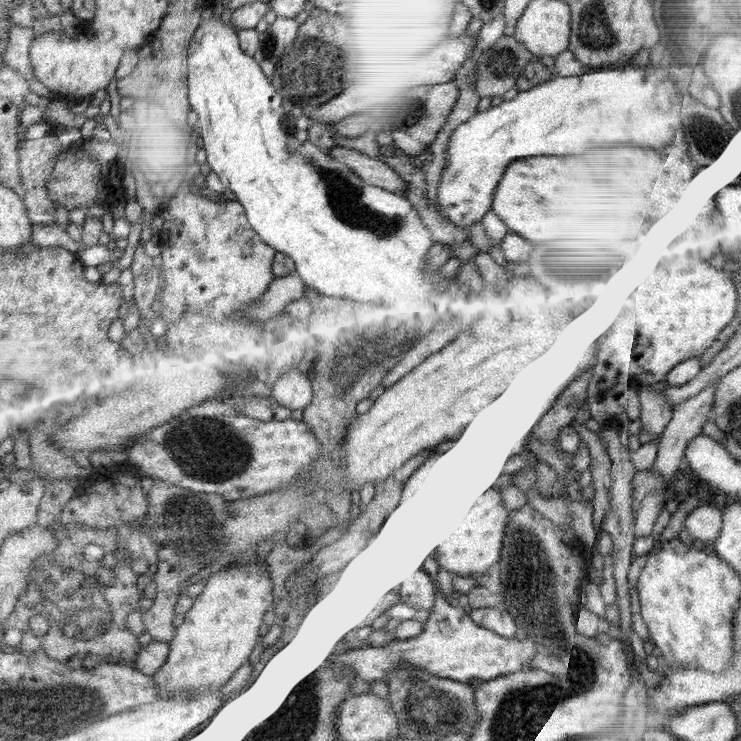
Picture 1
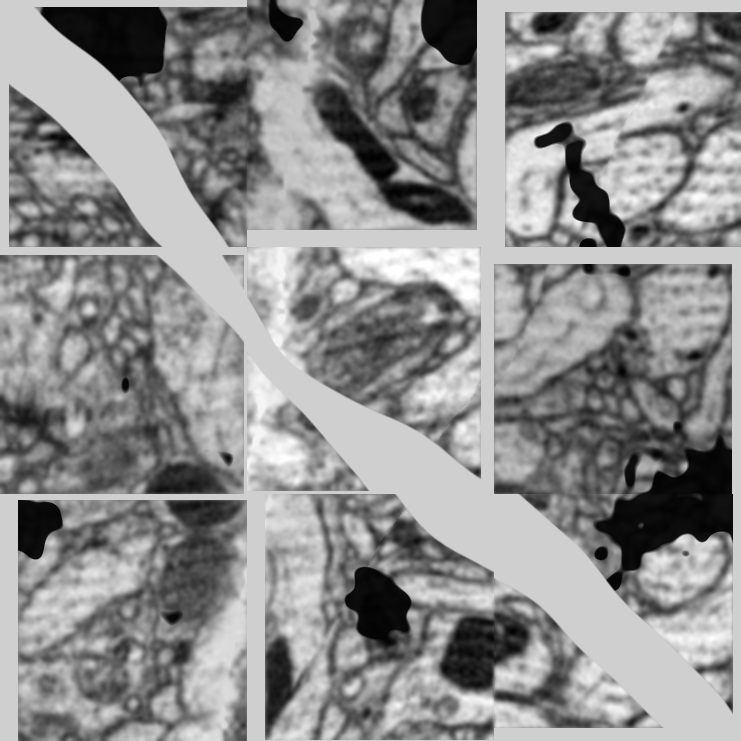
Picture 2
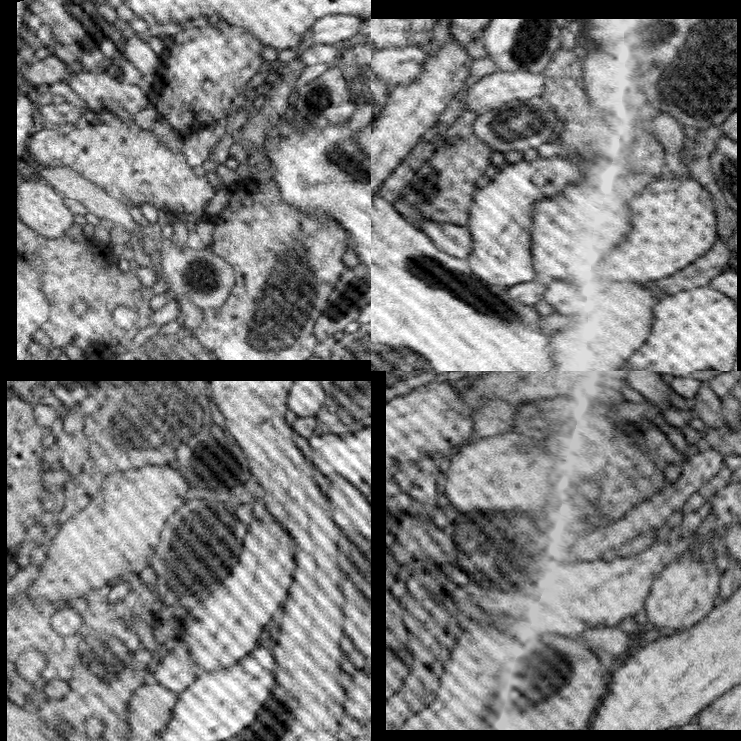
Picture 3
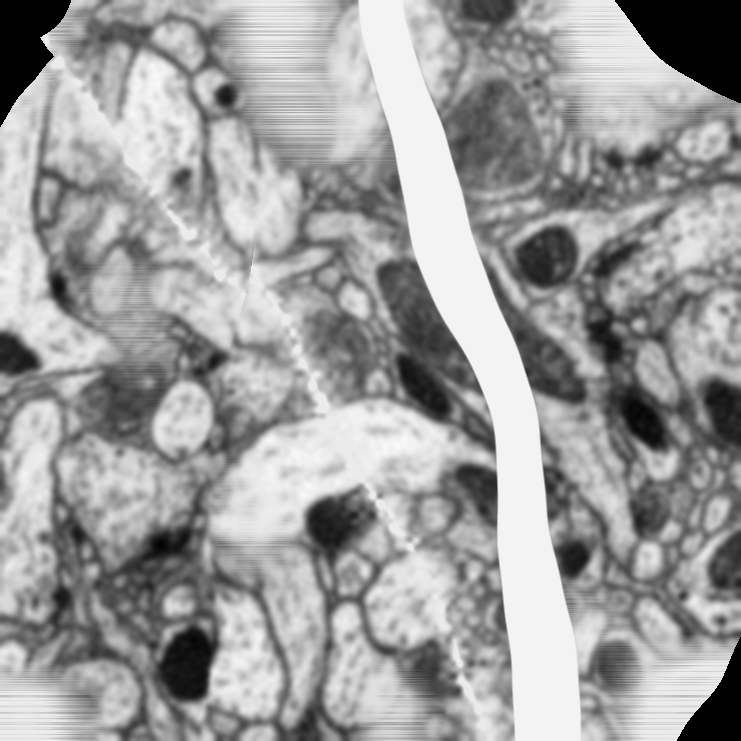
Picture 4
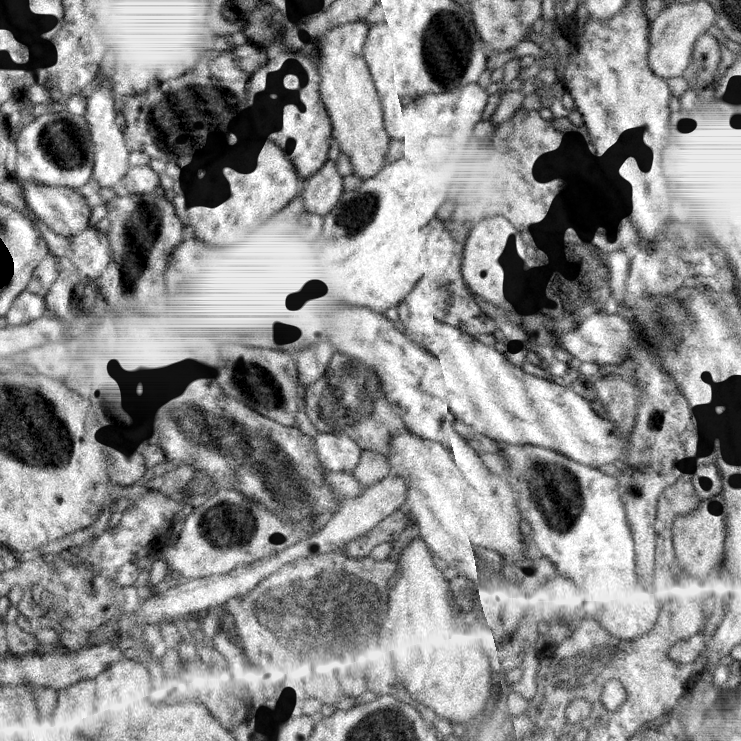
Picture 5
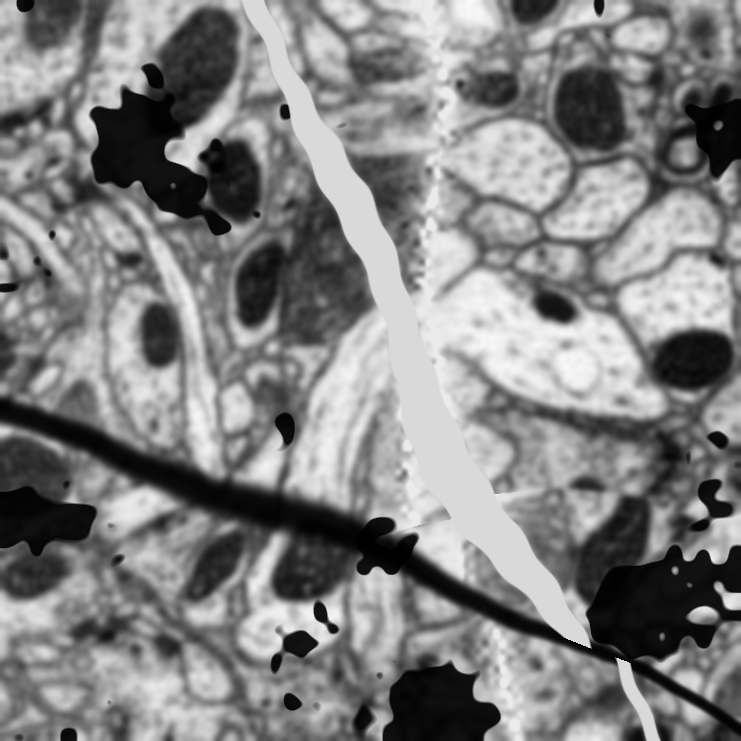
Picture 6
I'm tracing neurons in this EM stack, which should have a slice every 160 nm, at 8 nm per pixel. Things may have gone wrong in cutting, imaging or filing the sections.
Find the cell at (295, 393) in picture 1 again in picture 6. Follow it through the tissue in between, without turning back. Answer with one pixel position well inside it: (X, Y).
(237, 407)

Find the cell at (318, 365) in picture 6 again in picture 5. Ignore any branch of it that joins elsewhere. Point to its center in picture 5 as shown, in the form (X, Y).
(313, 360)

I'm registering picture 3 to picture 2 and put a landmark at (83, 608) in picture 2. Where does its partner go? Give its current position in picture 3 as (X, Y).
(85, 570)

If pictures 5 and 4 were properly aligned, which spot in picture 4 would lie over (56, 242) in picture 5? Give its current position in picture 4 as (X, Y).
(655, 577)

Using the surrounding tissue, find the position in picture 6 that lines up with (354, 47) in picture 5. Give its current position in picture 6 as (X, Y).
(685, 240)

